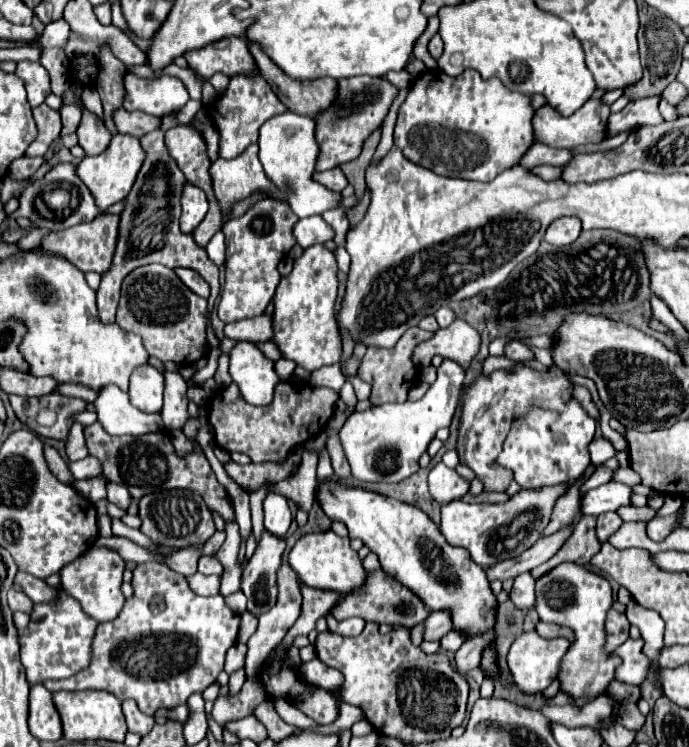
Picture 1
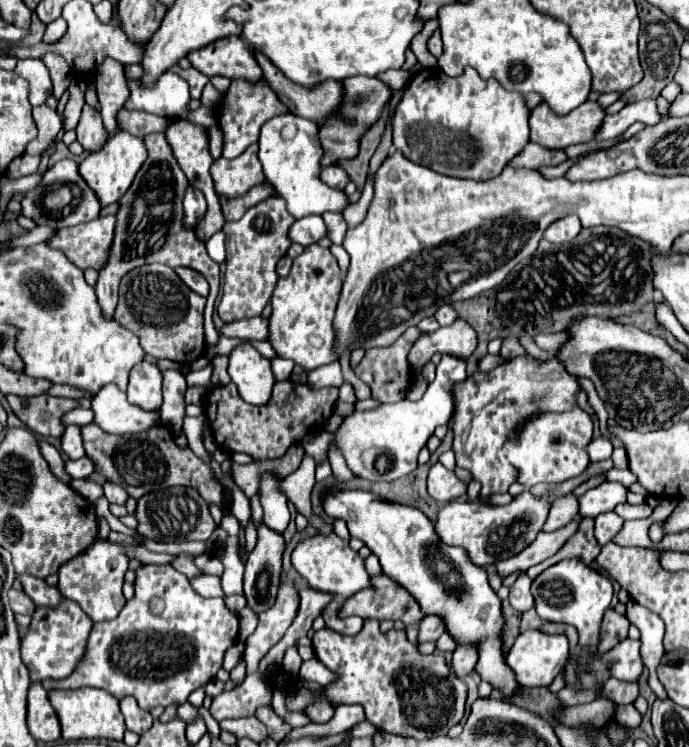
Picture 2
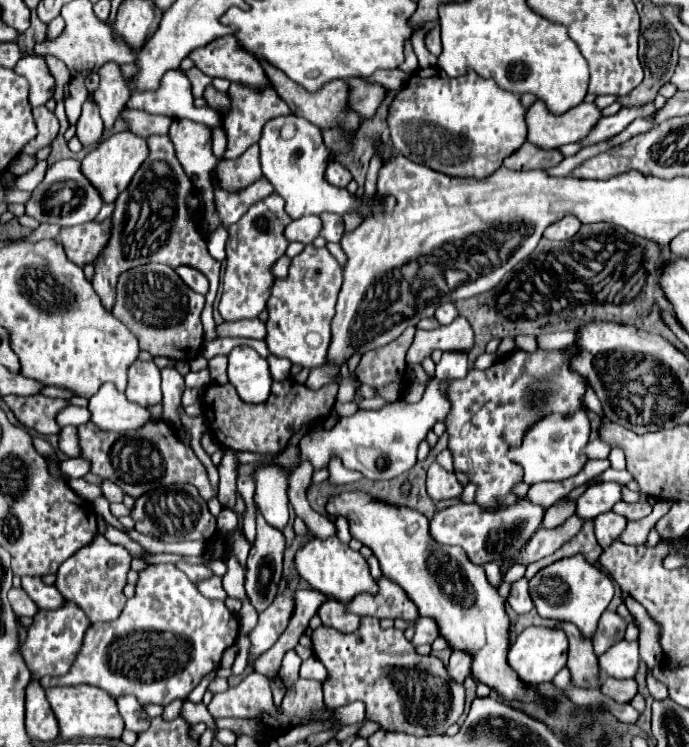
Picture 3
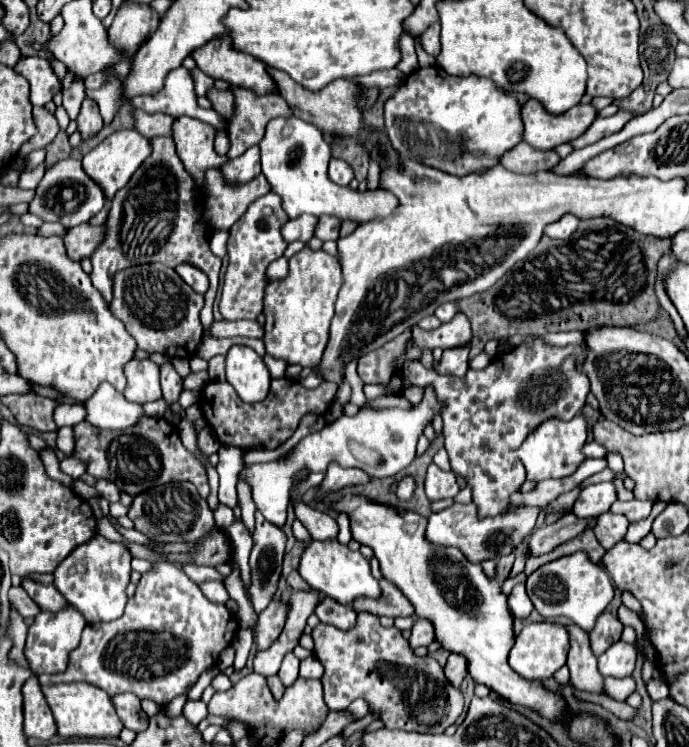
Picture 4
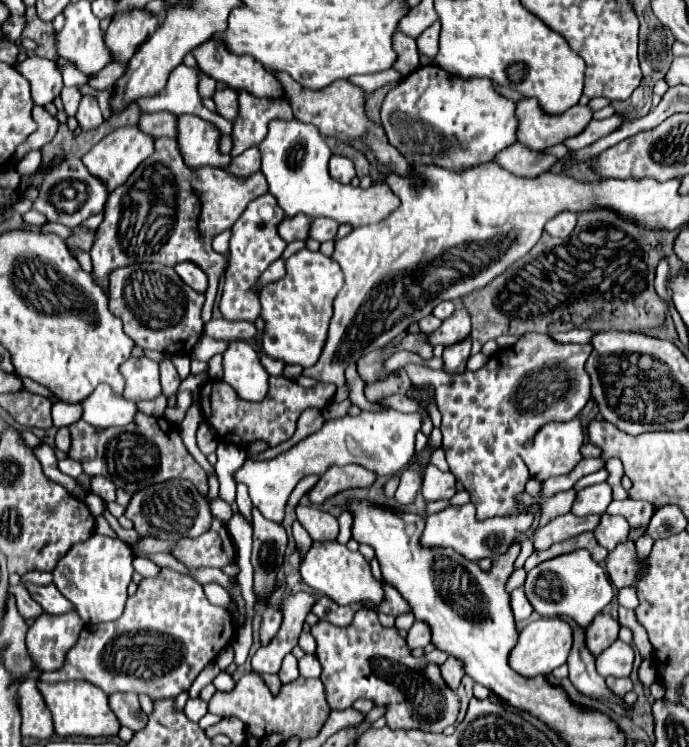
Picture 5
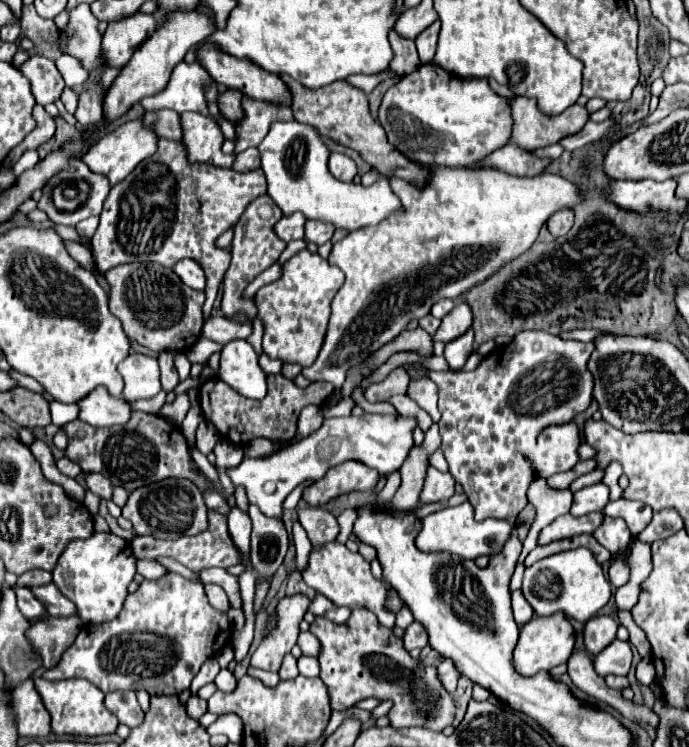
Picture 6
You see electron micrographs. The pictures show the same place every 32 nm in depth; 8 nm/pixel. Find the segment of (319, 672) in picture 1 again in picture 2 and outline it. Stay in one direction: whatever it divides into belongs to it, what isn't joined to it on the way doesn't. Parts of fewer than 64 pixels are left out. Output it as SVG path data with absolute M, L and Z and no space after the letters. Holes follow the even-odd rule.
M310 658L310 660L302 662L300 678L302 678L302 680L314 680L314 682L318 682L320 686L326 686L326 684L330 684L332 680L336 680L336 676L334 676L324 664L320 664L320 660L316 660L316 658Z

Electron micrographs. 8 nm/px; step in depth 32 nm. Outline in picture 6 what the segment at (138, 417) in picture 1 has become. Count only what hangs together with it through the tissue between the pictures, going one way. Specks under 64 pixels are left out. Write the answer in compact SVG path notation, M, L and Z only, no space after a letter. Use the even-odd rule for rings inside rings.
M96 388L88 396L76 402L80 408L78 420L88 422L92 426L114 426L124 424L130 418L130 406L122 398L112 398L106 388Z

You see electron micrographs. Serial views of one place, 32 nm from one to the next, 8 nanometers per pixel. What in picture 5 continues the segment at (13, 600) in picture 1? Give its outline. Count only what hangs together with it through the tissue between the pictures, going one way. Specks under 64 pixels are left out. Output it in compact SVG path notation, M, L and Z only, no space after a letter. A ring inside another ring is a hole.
M18 584L18 586L12 586L10 588L12 590L12 594L14 594L14 598L16 598L16 606L18 606L18 612L28 620L28 618L36 618L36 616L40 616L40 614L44 614L44 610L42 610L42 606L30 596L30 592L22 586L22 584Z

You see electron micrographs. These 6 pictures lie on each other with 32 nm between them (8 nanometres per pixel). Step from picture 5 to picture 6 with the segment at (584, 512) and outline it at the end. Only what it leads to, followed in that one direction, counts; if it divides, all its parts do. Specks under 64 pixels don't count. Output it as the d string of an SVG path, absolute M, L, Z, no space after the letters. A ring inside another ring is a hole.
M594 484L594 486L586 486L582 490L578 490L574 494L574 502L570 508L572 516L584 516L588 512L596 512L596 510L604 510L604 506L608 504L608 486L604 484Z

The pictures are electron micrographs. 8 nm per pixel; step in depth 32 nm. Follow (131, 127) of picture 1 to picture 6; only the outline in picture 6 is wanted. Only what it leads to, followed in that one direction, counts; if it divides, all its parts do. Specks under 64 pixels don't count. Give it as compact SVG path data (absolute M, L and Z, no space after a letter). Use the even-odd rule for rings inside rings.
M160 110L160 112L148 112L144 116L146 124L156 124L158 136L166 140L182 140L182 130L180 130L180 114L172 110Z

